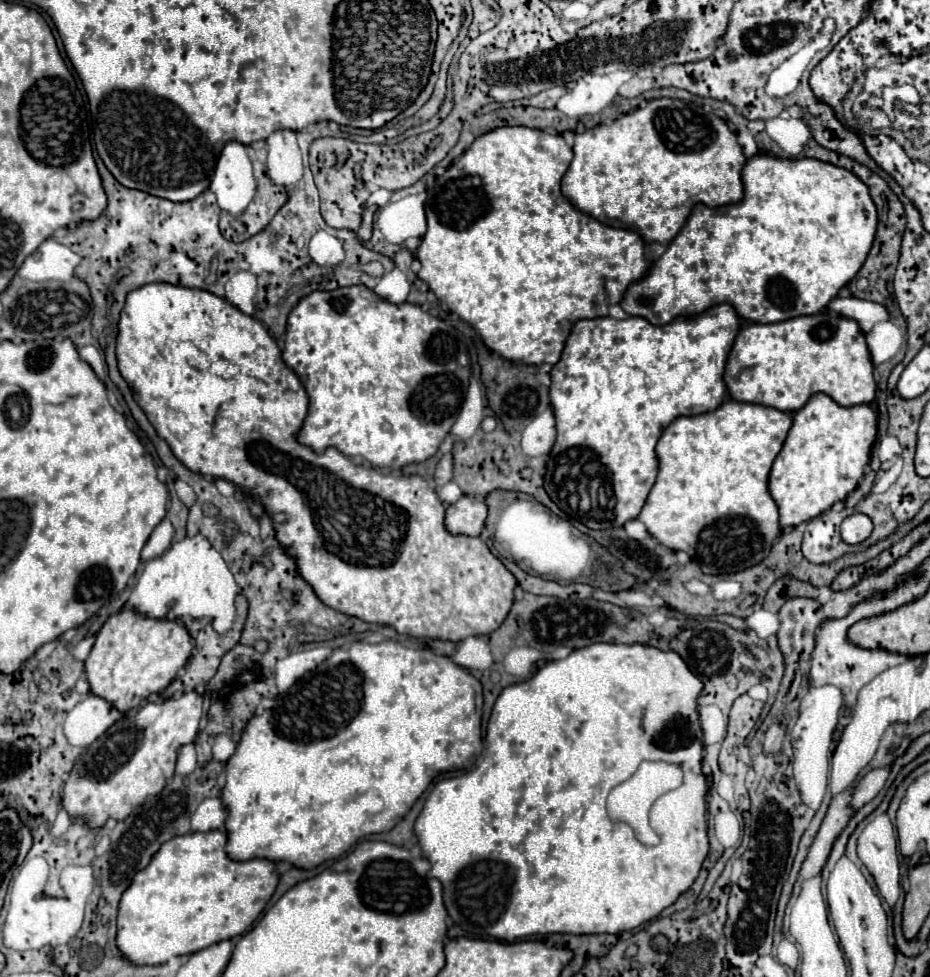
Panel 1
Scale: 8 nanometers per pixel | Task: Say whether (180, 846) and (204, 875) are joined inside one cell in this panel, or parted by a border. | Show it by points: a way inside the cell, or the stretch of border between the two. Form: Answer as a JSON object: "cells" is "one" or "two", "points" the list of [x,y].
{"cells":"one","points":[[180,853]]}

